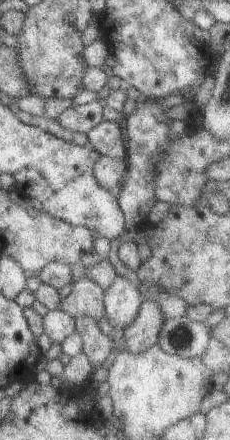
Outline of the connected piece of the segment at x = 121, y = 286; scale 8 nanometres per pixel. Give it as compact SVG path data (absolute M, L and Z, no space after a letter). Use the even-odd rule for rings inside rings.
M116 276L103 293L103 316L112 328L123 330L135 320L141 302L136 282Z

